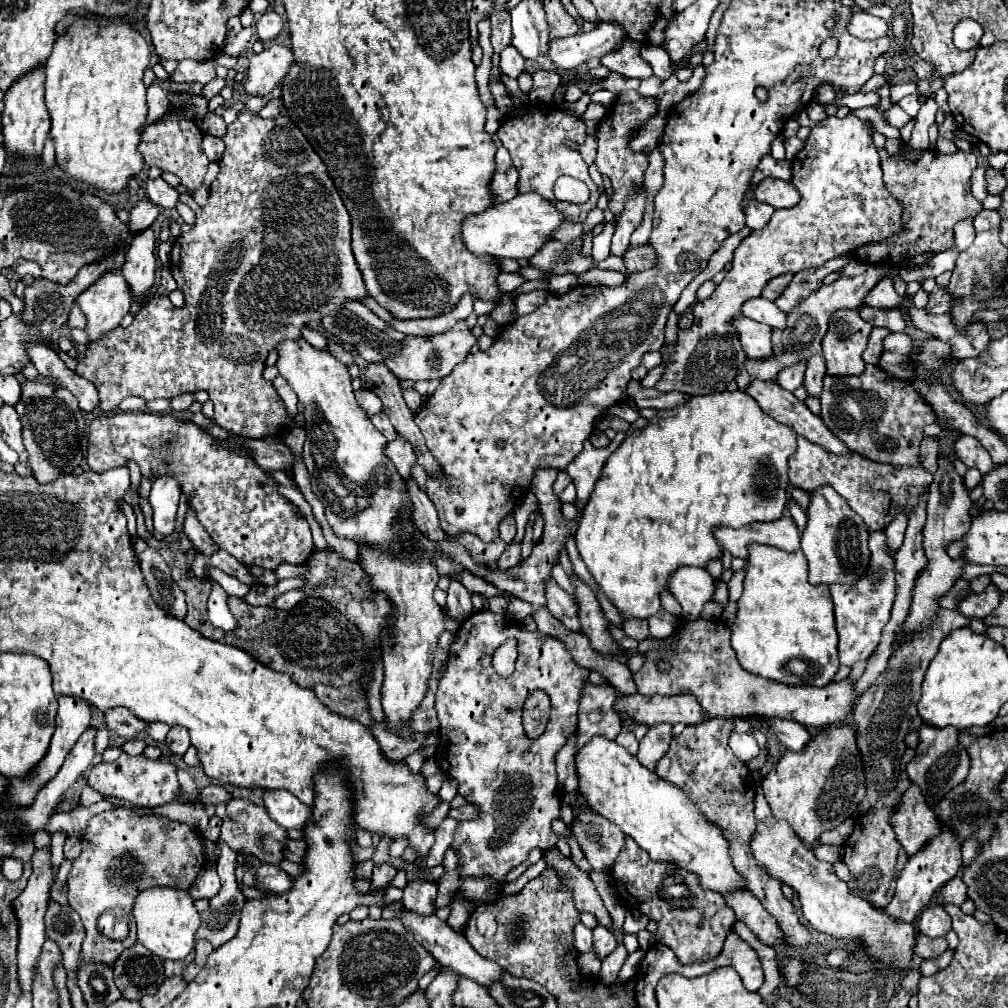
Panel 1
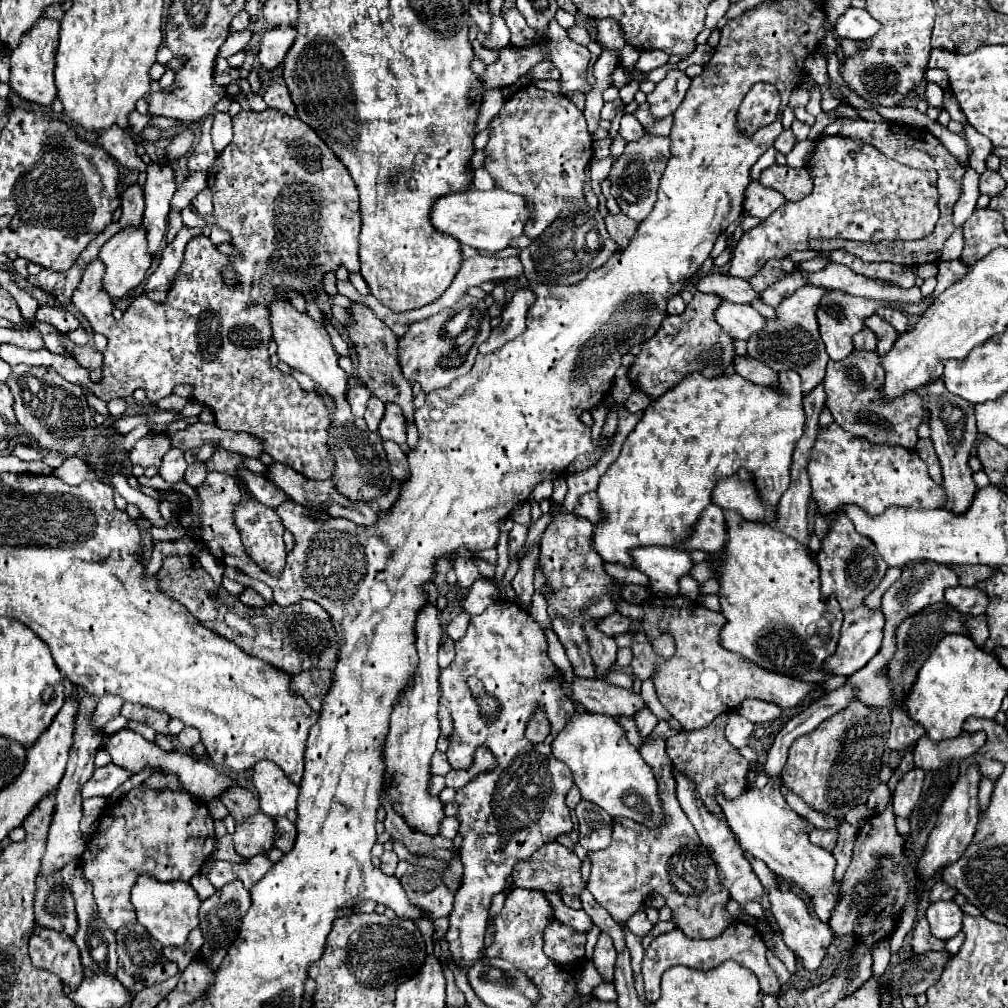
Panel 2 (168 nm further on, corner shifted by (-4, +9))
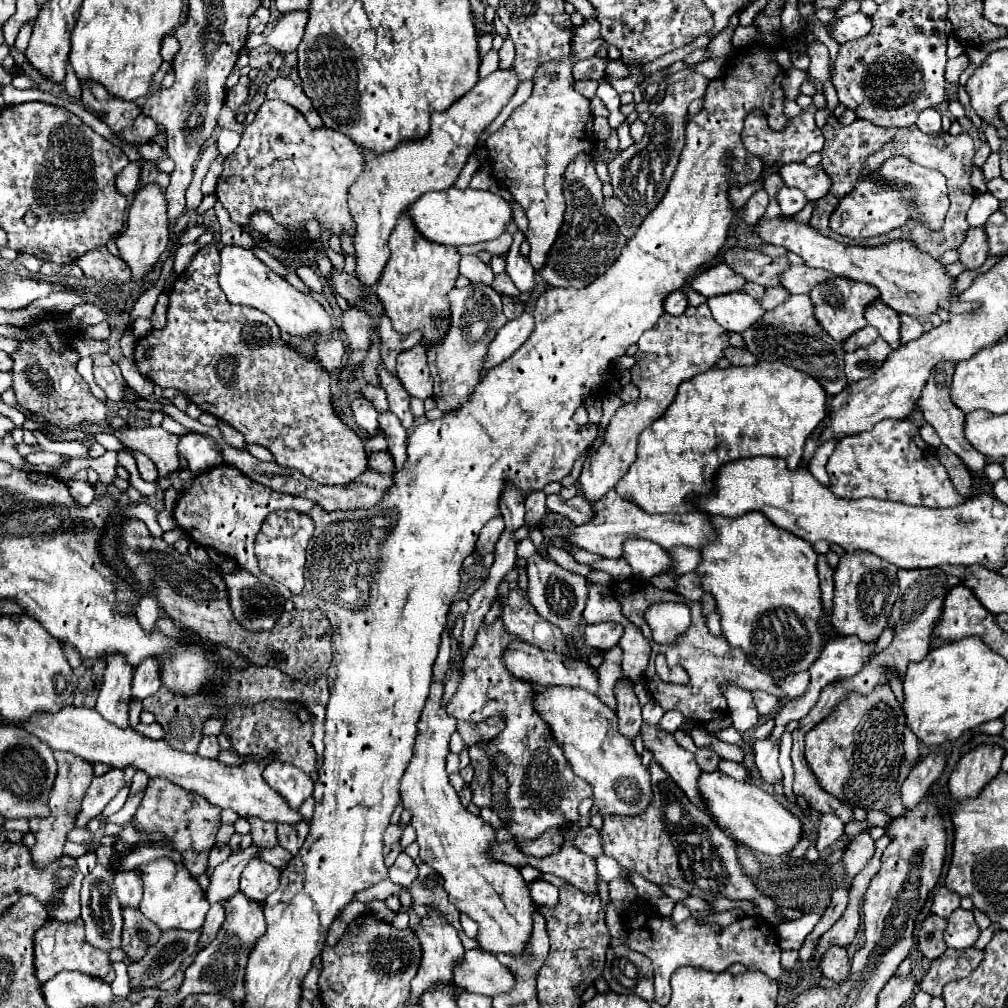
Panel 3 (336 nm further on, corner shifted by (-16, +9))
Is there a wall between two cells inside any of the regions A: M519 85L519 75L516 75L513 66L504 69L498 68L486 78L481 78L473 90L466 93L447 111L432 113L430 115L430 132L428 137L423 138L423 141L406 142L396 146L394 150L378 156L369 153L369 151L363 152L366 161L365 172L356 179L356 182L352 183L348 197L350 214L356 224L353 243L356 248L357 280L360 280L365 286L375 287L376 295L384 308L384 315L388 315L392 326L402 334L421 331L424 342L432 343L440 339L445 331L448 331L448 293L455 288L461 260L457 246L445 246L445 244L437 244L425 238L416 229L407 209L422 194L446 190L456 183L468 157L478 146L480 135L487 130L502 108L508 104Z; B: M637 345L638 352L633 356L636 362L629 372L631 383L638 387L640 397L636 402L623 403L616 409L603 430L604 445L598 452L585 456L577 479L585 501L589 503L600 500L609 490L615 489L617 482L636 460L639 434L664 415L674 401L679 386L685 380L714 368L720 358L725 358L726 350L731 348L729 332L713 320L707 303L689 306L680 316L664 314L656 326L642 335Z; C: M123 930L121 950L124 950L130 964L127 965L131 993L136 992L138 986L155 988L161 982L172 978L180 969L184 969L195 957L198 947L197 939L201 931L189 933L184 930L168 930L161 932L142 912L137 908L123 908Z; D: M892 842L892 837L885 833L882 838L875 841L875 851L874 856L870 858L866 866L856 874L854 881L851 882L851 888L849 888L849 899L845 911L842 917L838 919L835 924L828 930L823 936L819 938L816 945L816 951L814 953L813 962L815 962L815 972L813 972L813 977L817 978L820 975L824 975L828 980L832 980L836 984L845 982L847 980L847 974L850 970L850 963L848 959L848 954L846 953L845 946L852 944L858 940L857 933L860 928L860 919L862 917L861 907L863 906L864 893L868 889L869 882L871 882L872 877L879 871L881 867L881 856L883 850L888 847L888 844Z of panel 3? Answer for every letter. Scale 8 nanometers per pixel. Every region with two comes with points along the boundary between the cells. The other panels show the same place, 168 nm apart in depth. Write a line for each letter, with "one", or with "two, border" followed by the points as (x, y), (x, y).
A: two, border (406, 211), (397, 218), (389, 234), (387, 240), (389, 254), (375, 286)
B: one
C: two, border (163, 932), (156, 943), (138, 961), (131, 963)
D: two, border (844, 946), (833, 943), (822, 952), (817, 965), (821, 974)

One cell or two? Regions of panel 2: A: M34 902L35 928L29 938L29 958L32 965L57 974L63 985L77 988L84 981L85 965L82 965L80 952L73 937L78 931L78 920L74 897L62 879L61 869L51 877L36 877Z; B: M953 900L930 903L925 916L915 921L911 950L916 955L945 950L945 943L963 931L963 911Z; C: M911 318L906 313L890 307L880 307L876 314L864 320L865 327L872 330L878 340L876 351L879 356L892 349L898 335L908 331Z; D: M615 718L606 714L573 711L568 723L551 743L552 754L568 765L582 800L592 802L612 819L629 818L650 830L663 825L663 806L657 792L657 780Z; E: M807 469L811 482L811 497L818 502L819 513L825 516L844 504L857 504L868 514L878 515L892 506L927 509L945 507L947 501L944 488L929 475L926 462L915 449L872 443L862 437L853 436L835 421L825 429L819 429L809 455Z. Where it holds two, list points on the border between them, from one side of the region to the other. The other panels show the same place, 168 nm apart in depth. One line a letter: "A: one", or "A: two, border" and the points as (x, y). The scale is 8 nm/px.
A: two, border (36, 925), (39, 924), (56, 929), (72, 937)
B: two, border (925, 916), (929, 931), (944, 943)
C: two, border (875, 314), (882, 317), (899, 333)
D: one
E: one

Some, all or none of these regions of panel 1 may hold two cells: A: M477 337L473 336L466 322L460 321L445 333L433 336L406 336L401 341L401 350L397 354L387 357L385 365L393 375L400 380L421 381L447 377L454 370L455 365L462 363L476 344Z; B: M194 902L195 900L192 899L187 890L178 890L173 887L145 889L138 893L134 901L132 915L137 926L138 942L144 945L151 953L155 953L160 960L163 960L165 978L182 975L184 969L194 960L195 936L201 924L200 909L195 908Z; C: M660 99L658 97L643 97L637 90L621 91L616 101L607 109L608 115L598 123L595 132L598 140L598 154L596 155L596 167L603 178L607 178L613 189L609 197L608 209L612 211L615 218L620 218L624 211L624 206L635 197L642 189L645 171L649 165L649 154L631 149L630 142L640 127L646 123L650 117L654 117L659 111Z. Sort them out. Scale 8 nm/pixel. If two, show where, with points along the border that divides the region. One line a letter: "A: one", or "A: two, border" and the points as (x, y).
A: one
B: two, border (192, 953), (181, 960), (163, 960)
C: one

